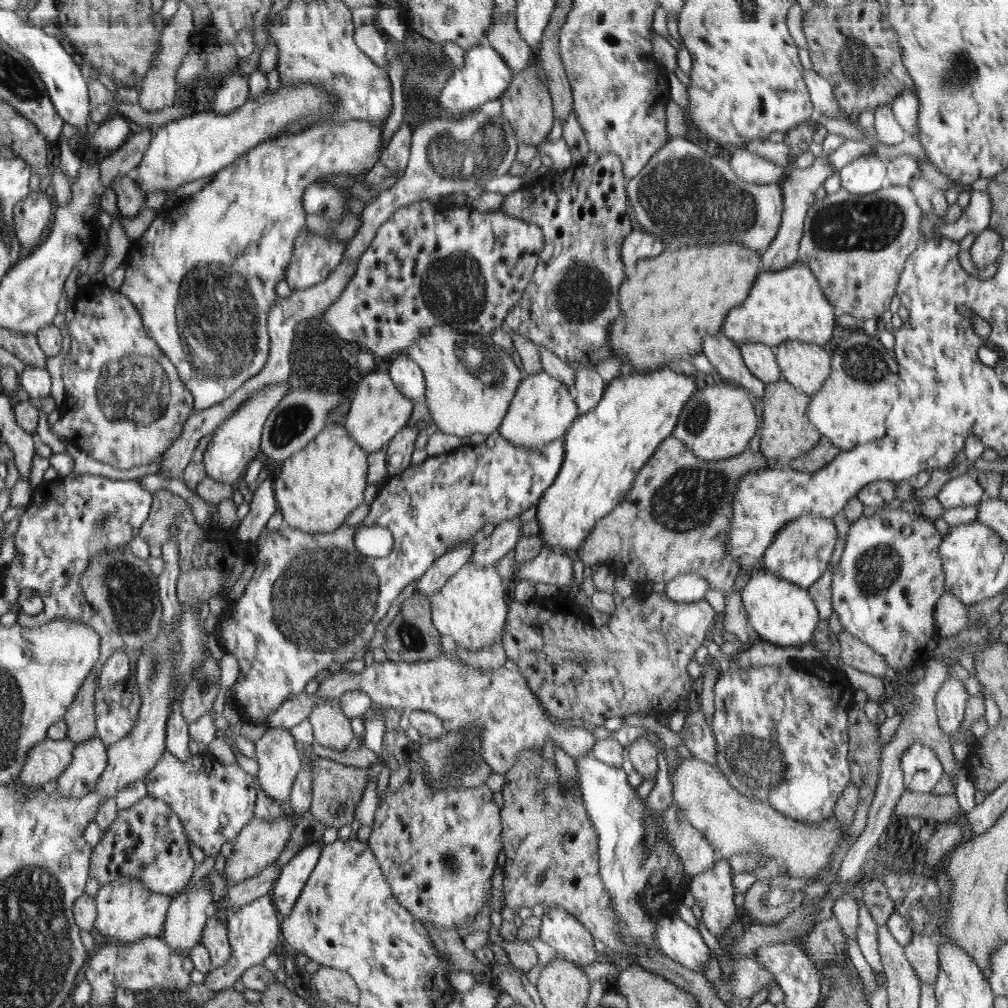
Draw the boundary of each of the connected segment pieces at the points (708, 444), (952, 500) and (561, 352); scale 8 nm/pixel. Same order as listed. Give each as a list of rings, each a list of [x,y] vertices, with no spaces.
[[[706,380],[682,408],[672,435],[685,441],[695,456],[704,461],[718,461],[740,455],[758,430],[758,414],[752,402],[753,398],[744,388]]]
[[[970,474],[948,480],[937,495],[943,509],[978,505],[984,498],[983,489]]]
[[[608,153],[599,156],[598,161],[592,165],[587,165],[587,156],[583,164],[572,162],[564,173],[546,174],[542,178],[532,182],[532,191],[530,191],[530,183],[522,188],[510,192],[502,201],[502,212],[506,212],[510,216],[518,216],[529,223],[534,223],[542,228],[542,234],[546,236],[546,248],[542,248],[542,264],[538,264],[538,272],[534,272],[534,284],[530,284],[530,288],[526,288],[526,296],[522,296],[522,300],[517,306],[510,309],[508,315],[505,316],[505,327],[520,334],[520,336],[530,339],[540,347],[546,347],[556,356],[568,363],[580,361],[580,364],[593,364],[606,360],[611,356],[610,345],[608,345],[608,336],[610,336],[610,324],[620,316],[620,290],[621,284],[624,282],[624,266],[622,266],[622,242],[625,242],[626,236],[632,232],[632,220],[628,216],[628,198],[626,198],[626,190],[624,190],[624,174],[622,174],[621,157],[614,153]]]

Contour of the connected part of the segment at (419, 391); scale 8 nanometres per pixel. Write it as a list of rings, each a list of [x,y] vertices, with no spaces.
[[[394,360],[390,364],[390,376],[398,380],[398,391],[406,395],[414,404],[425,402],[425,375],[412,360]]]

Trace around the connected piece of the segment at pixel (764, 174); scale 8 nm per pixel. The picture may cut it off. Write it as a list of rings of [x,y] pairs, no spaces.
[[[738,148],[729,160],[730,167],[740,179],[752,184],[781,185],[784,179],[784,169],[780,161],[768,161],[747,148]]]

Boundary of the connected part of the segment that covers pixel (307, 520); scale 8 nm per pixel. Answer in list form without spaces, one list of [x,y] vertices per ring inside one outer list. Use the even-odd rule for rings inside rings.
[[[343,422],[326,425],[303,449],[283,462],[273,492],[277,508],[291,529],[310,534],[333,532],[363,503],[368,474],[366,451],[350,437]]]

